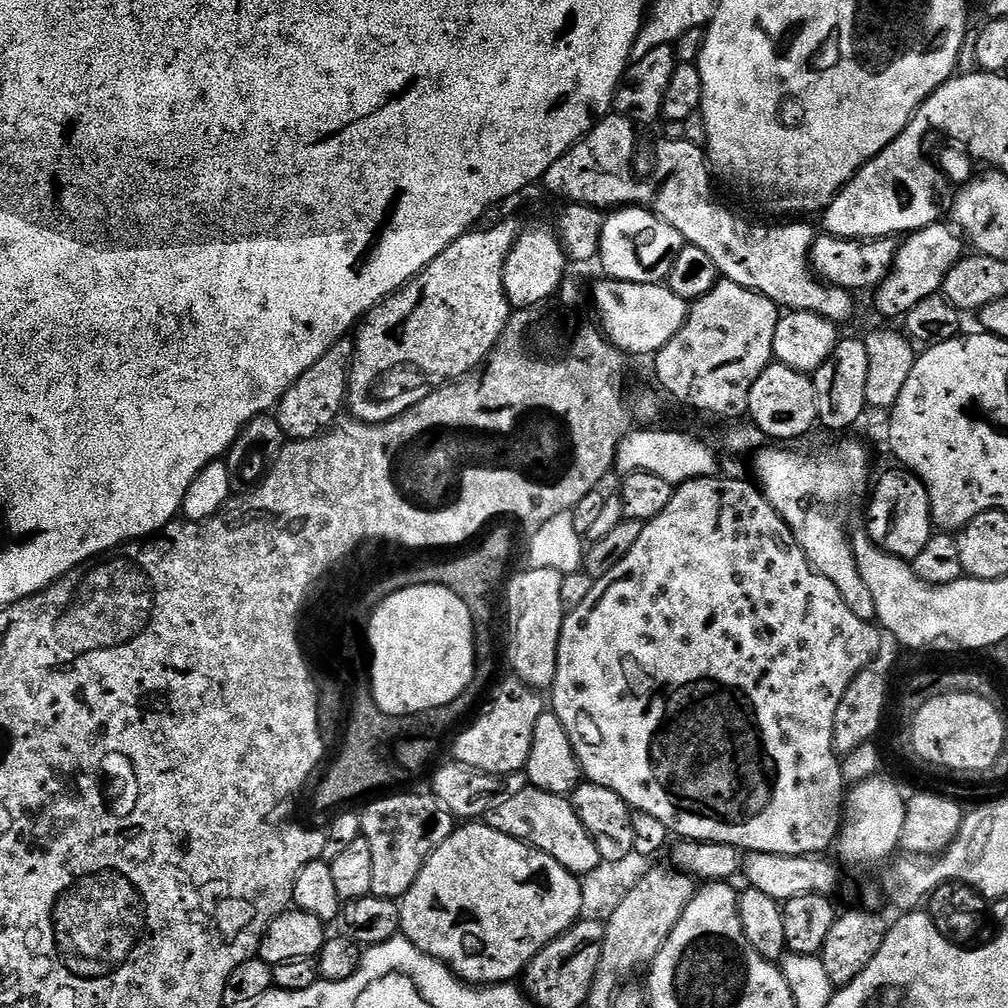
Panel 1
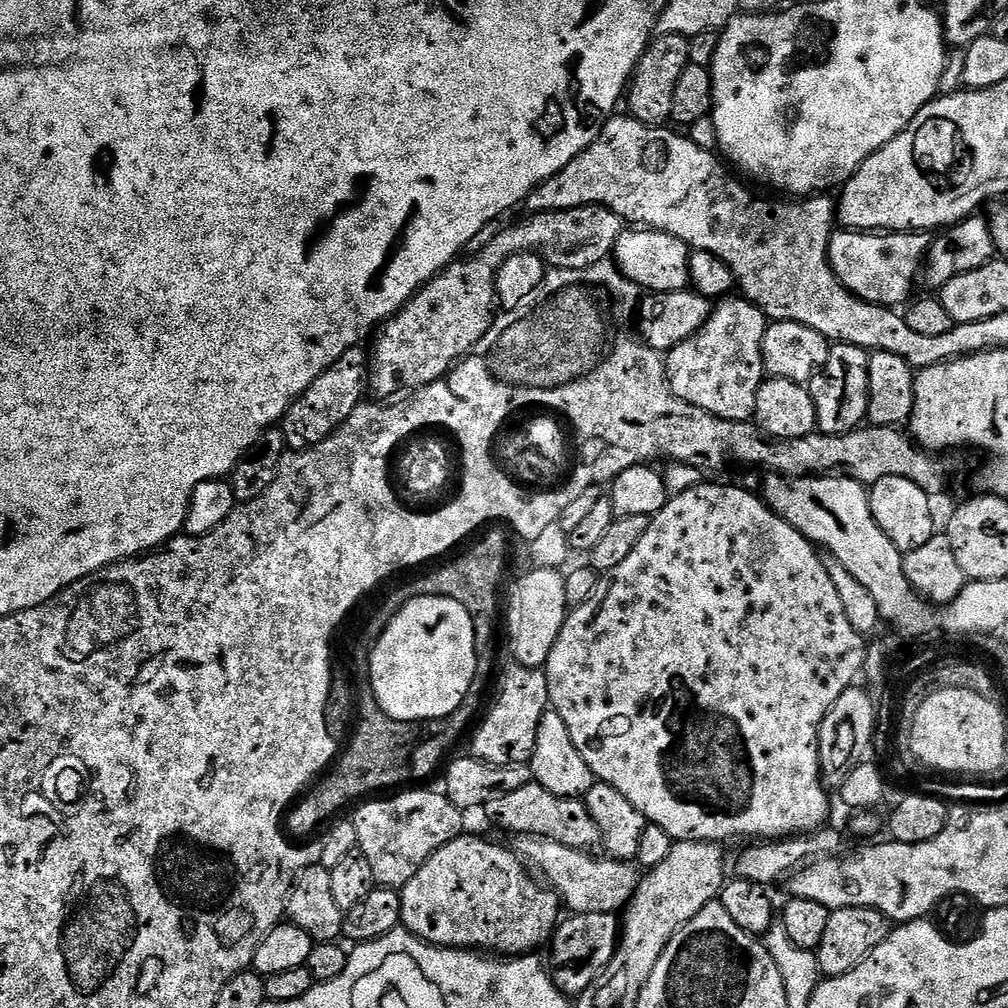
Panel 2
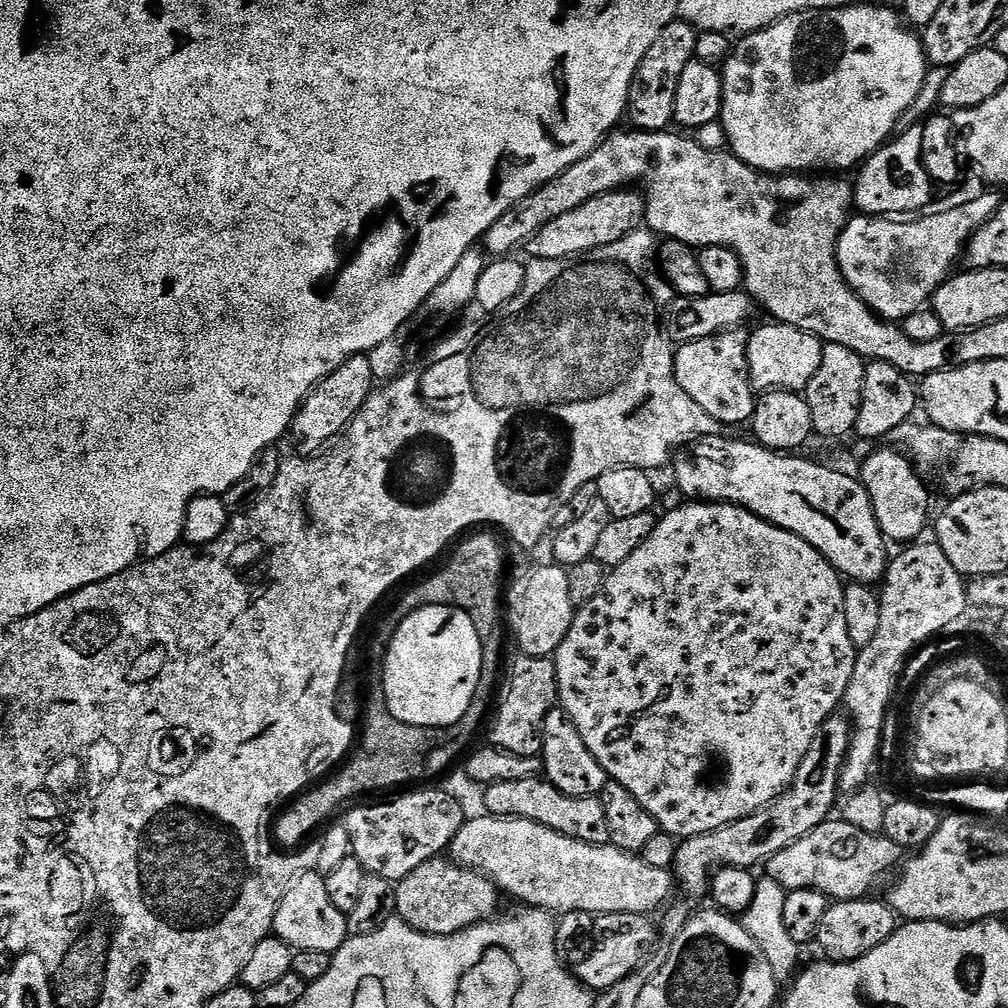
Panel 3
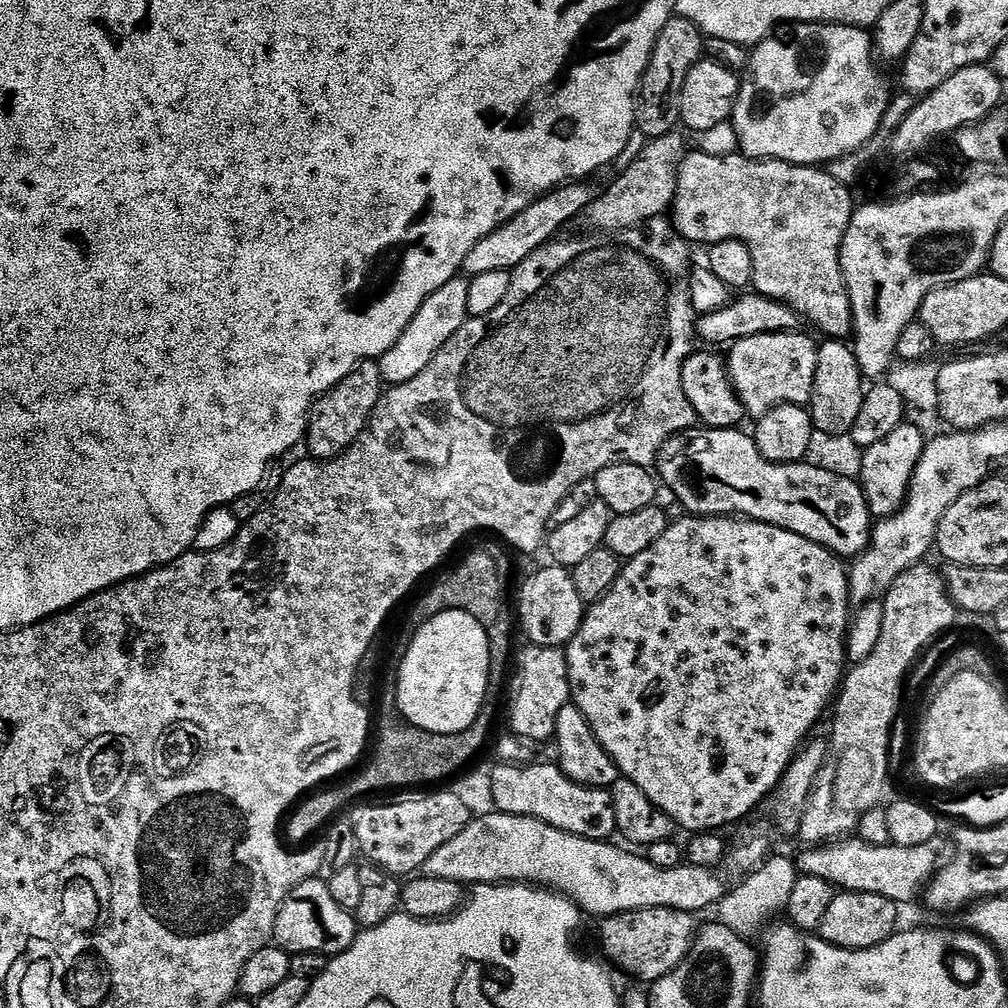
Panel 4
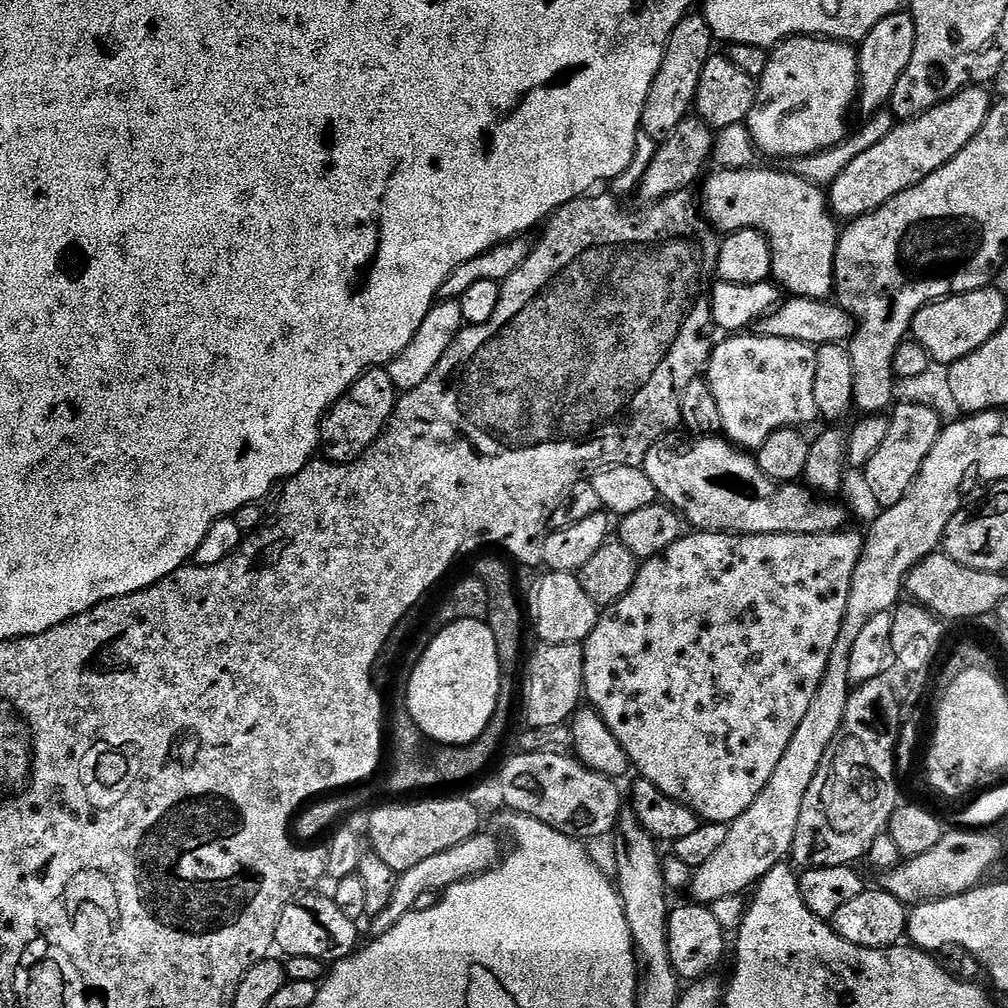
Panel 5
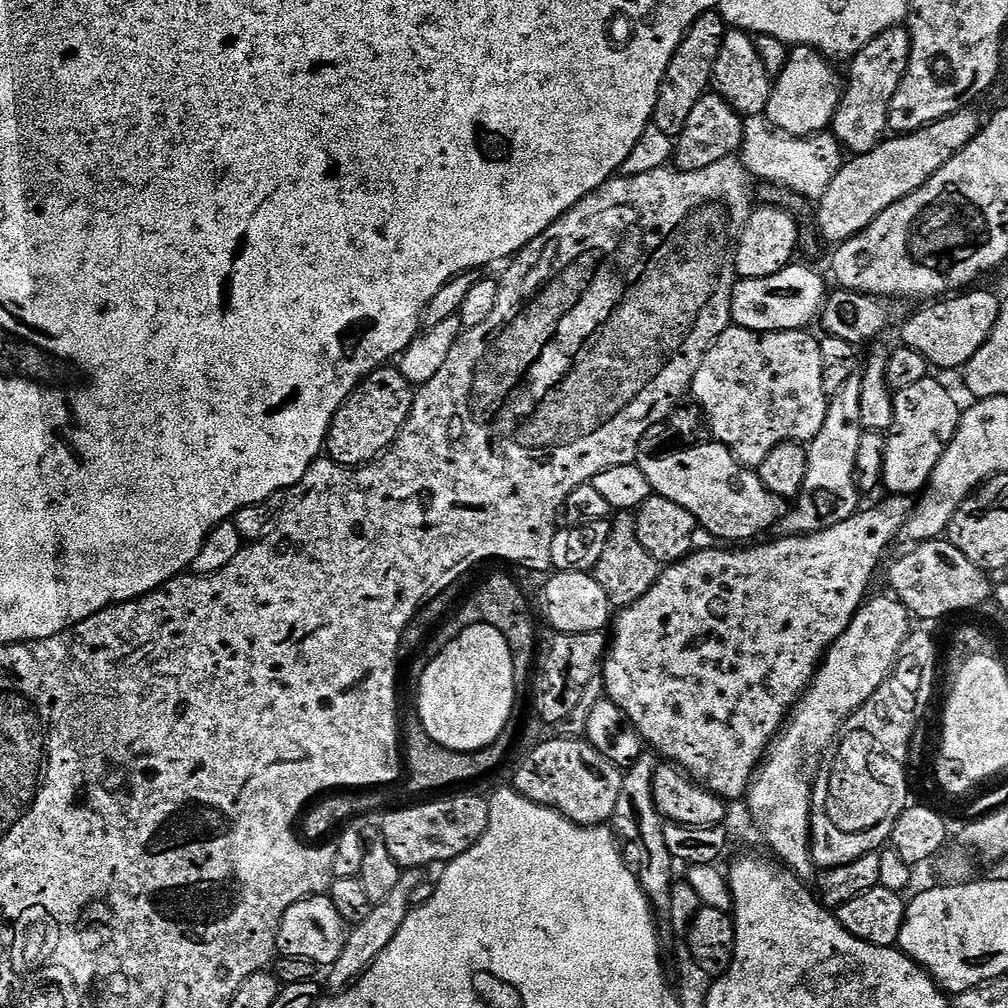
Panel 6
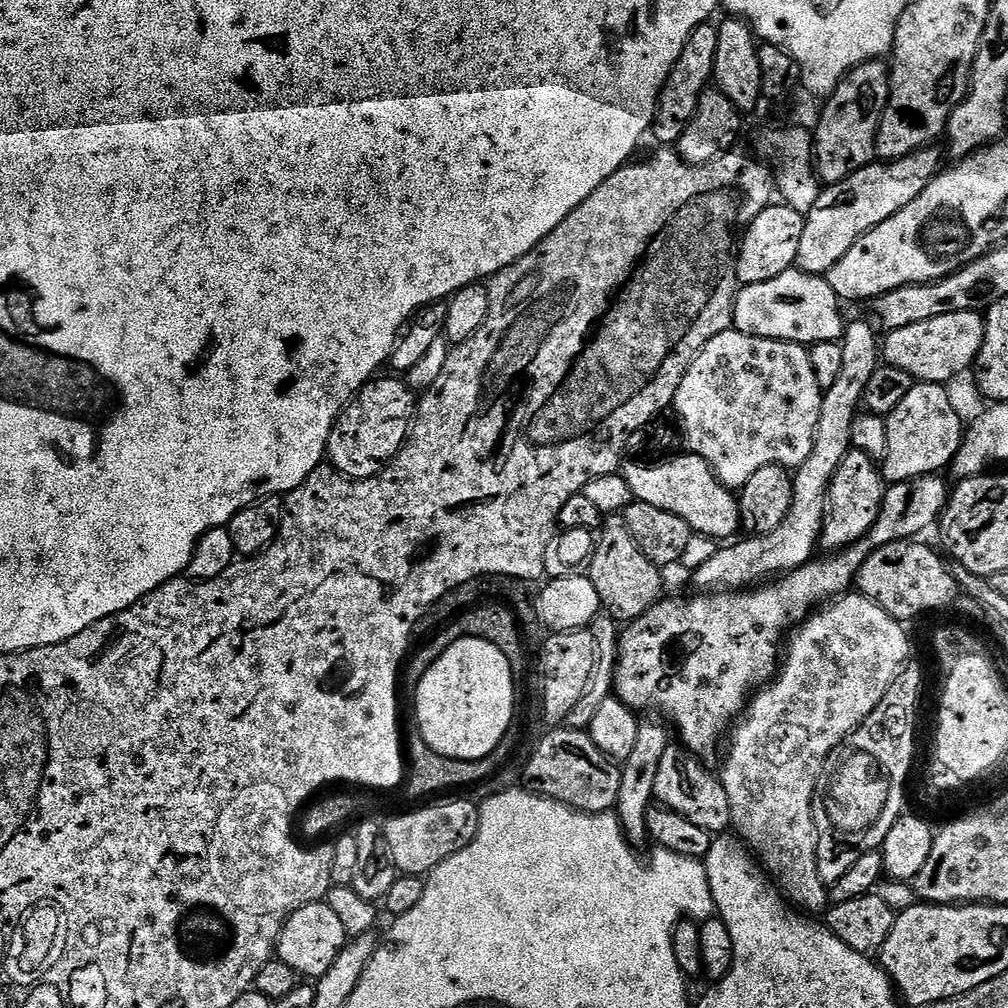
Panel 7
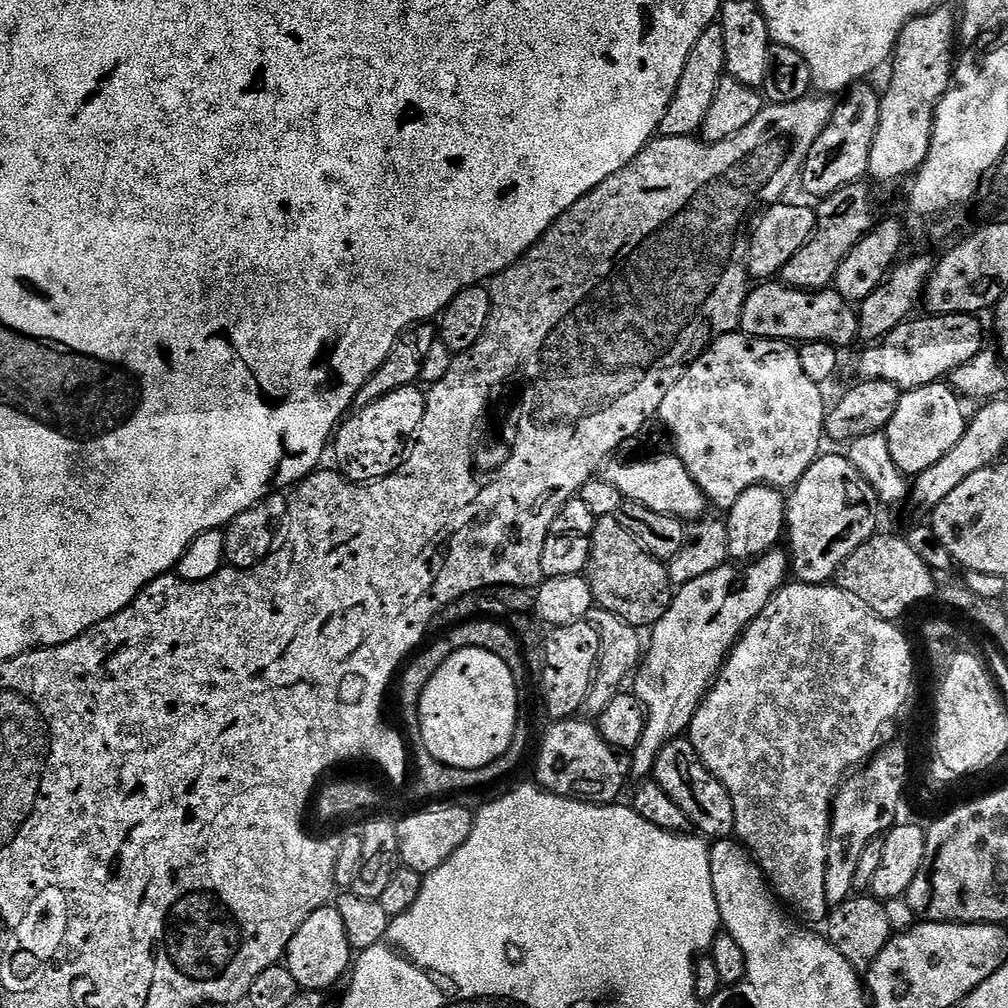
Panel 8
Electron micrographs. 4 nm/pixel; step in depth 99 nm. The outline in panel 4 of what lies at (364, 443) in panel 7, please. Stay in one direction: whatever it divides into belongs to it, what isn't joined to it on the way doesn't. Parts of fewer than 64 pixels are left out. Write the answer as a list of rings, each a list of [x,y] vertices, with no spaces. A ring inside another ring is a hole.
[[[366,360],[353,372],[346,374],[338,386],[316,399],[308,414],[306,445],[312,451],[309,453],[318,460],[333,460],[335,456],[343,454],[364,433],[372,419],[372,411],[378,406],[385,391],[386,385],[375,360]]]

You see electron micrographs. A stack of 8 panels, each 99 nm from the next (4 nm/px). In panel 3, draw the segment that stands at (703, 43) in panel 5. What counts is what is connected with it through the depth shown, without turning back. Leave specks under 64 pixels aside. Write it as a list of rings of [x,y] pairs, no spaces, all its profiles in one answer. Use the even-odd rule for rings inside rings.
[[[682,19],[670,21],[658,34],[654,46],[646,50],[646,58],[638,66],[632,79],[632,89],[628,95],[627,119],[633,120],[635,127],[642,132],[663,132],[673,127],[676,115],[674,104],[678,98],[678,81],[686,66],[696,59],[696,38],[698,30],[693,24]]]

